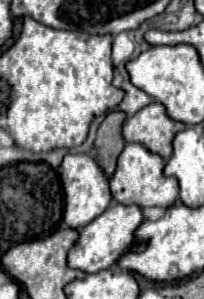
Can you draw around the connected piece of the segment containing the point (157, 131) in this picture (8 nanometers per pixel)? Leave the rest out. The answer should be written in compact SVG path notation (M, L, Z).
M154 102L130 116L122 126L122 134L126 142L138 142L168 160L172 156L172 140L184 128L182 122L176 122L166 114L162 104Z

